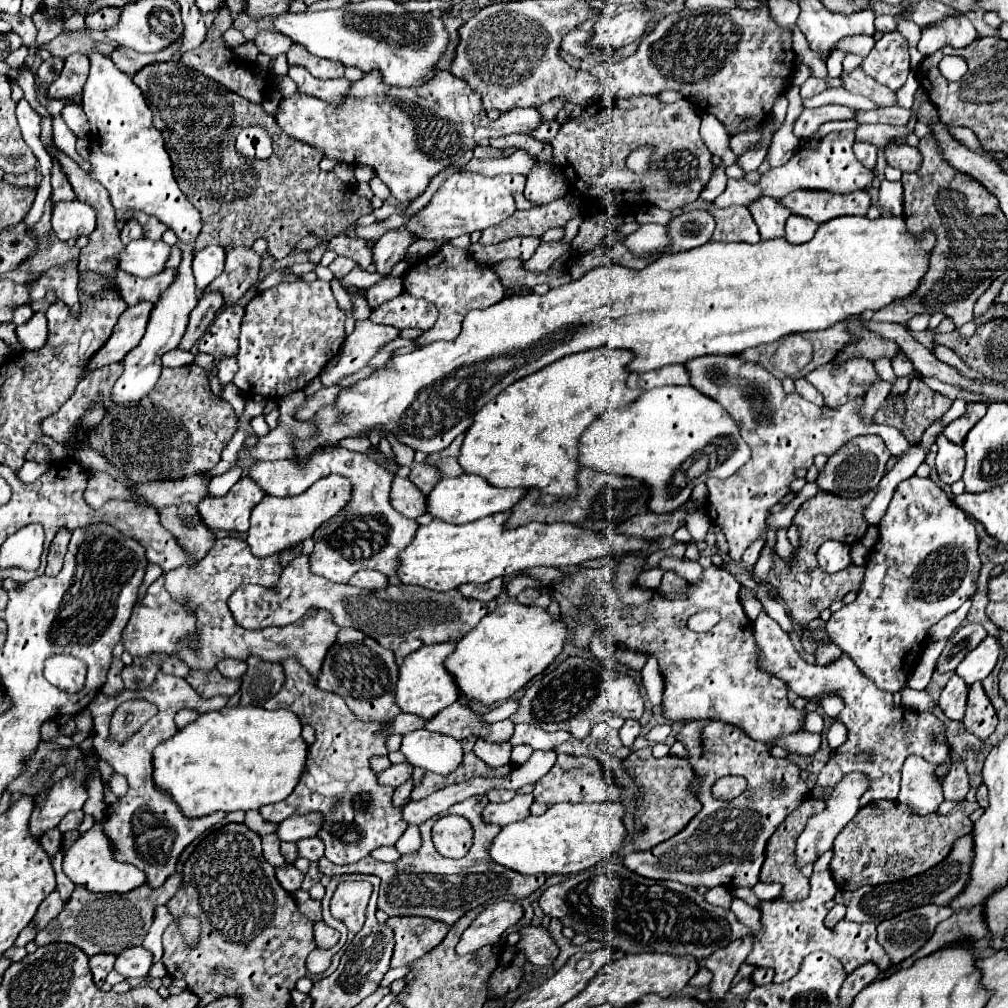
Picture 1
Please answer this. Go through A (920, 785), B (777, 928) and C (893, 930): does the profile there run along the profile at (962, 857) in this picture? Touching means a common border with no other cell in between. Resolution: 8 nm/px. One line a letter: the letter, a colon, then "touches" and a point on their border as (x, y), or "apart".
A: apart
B: touches (860, 921)
C: touches (910, 909)

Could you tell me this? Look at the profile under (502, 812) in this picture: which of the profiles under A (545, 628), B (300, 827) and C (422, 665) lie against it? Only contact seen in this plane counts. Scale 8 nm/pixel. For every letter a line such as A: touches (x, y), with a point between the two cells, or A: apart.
A: apart
B: apart
C: apart

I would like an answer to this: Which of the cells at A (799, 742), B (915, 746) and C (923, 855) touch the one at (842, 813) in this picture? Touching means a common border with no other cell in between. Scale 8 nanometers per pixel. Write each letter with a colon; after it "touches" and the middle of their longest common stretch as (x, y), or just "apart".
A: apart
B: touches (842, 779)
C: touches (844, 826)

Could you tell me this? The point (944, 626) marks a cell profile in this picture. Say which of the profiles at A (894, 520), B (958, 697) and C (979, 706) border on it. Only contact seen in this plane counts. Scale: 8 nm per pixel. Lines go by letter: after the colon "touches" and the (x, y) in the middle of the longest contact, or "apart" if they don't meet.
A: touches (944, 616)
B: apart
C: apart

